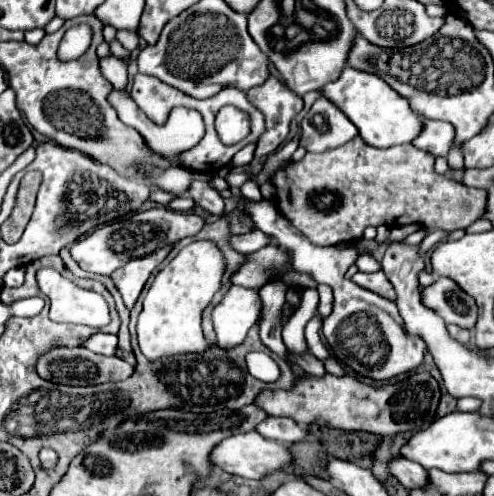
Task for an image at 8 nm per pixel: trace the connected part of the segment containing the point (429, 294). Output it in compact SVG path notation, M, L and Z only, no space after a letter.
M440 277L434 285L422 291L422 301L446 323L454 323L462 329L474 329L478 317L478 305L474 297L466 295L454 281Z

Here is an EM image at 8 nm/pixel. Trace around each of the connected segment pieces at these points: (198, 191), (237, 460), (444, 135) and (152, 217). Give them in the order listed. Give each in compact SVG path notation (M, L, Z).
M192 181L190 189L188 189L188 195L196 201L198 207L206 209L208 213L214 213L214 215L224 213L224 209L222 209L224 201L222 201L220 193L216 189L212 189L208 181Z
M250 431L250 433L240 433L240 435L234 435L234 437L228 437L226 441L222 441L222 445L218 445L218 449L214 449L212 461L216 467L224 469L226 473L240 475L246 479L264 479L266 475L282 471L286 465L290 465L292 453L290 453L288 445L270 441L270 439L262 437L258 431Z
M424 119L422 133L412 141L418 149L426 149L434 155L446 157L452 149L452 125L446 121L430 121Z
M154 207L148 211L134 213L130 219L120 219L120 221L114 221L112 225L102 225L98 229L94 229L92 233L80 237L70 247L70 253L80 263L82 269L86 269L90 273L110 275L116 269L124 267L130 259L150 255L156 249L178 243L184 237L192 237L202 227L204 227L204 219L198 217L196 213L180 213L180 211L172 211L172 209L164 209L164 207Z

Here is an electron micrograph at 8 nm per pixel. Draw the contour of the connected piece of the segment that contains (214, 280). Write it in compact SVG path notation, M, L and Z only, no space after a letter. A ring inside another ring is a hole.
M194 241L186 245L154 279L138 317L138 343L150 361L174 355L202 355L210 349L210 341L202 335L202 311L222 287L226 259L214 241Z

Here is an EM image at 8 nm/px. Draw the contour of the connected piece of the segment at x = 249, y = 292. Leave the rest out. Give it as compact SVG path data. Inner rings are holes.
M230 287L222 303L214 307L212 321L216 331L216 347L232 349L246 338L260 311L258 289Z

